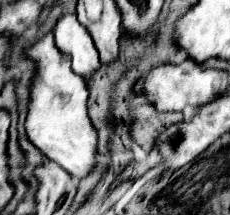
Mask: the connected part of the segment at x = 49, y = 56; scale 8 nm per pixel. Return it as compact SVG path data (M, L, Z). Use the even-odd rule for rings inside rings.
M48 32L32 46L24 50L26 58L36 64L36 76L30 86L30 106L28 118L24 122L28 140L52 162L62 166L70 176L84 178L94 166L96 154L96 130L90 126L86 112L88 88L86 80L72 72L70 56L60 52L54 44L54 36ZM44 108L44 132L40 132L40 114Z

